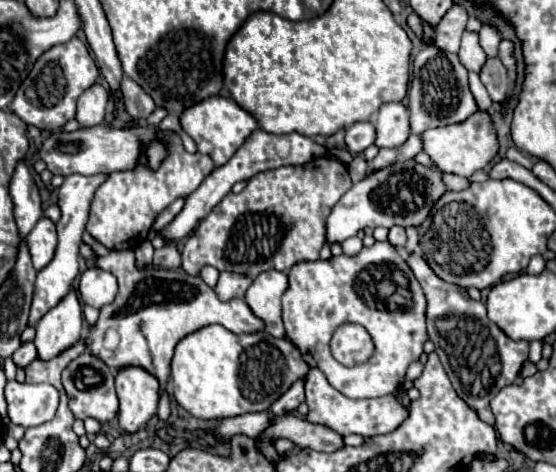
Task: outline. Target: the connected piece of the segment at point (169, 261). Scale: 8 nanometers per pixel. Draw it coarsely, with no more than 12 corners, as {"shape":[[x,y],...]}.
{"shape":[[177,242],[155,250],[153,266],[177,268],[181,264]]}

